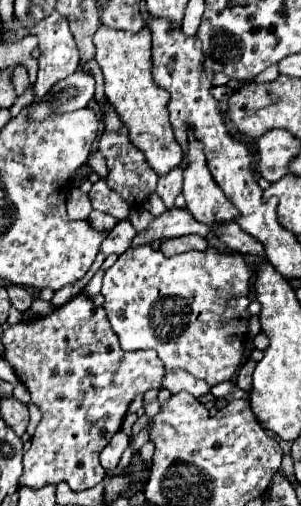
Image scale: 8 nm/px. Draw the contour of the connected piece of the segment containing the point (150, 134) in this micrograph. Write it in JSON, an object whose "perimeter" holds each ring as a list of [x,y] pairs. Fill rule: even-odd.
{"perimeter":[[[103,25],[95,33],[93,43],[95,59],[105,75],[105,95],[129,129],[129,141],[145,155],[145,161],[159,177],[167,175],[171,169],[181,165],[183,151],[175,141],[169,111],[165,107],[169,93],[157,87],[151,79],[151,31],[143,27],[139,33],[123,33]]]}

